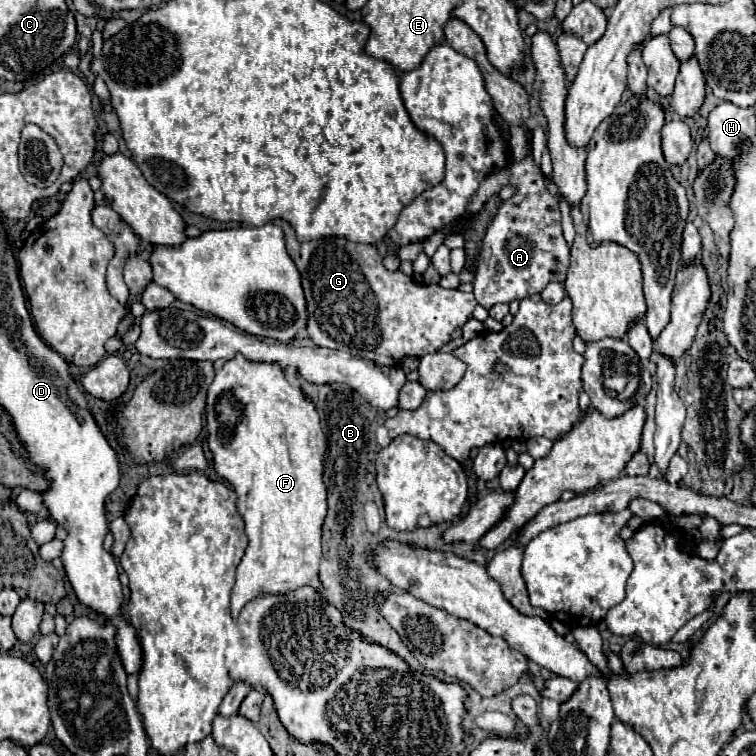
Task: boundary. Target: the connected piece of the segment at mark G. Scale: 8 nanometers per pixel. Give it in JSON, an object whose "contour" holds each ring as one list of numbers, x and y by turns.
{"contour":[[276,219,274,223,282,227,286,235,288,255,294,259,300,271,308,309,306,331,318,347,342,349,380,365,400,365,406,355,424,357,426,353,434,353,436,349,446,345,450,341,452,331,456,327,462,327,472,317,472,311,478,305,472,293,444,289,440,285,418,285,402,271,388,271,382,265,382,257,378,255,376,245,352,243,344,237,326,237,318,241,300,243,288,221]]}

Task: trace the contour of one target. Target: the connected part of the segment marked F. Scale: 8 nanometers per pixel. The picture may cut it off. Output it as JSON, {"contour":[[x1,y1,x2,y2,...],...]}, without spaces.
{"contour":[[238,353,216,371,208,387,206,429,208,445,214,453,214,469,232,483,248,535,248,547,236,569,236,585,232,589,232,617,242,611,244,603,262,593,284,593,302,585,312,585,322,591,318,563,322,557,320,529,326,515,326,487,322,481,326,437,314,403,300,387,288,383,278,363,248,361]]}

